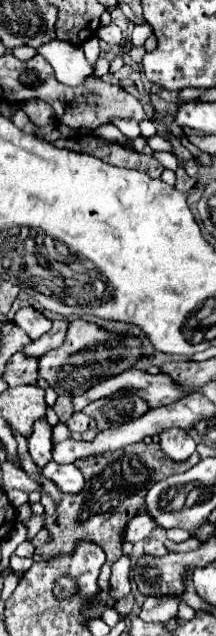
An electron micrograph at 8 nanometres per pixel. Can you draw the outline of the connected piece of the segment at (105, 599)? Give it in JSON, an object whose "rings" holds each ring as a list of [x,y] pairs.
{"rings":[[[140,441],[134,445],[126,445],[118,451],[110,451],[110,453],[102,453],[98,457],[88,457],[88,459],[76,461],[74,465],[82,471],[82,475],[86,479],[86,487],[78,495],[66,495],[58,489],[56,483],[42,477],[42,469],[36,467],[36,463],[32,463],[32,457],[20,459],[22,469],[28,473],[28,477],[42,483],[40,503],[46,507],[46,529],[52,535],[52,541],[48,545],[42,545],[36,549],[34,561],[50,559],[58,553],[70,553],[72,547],[76,545],[76,541],[80,541],[80,539],[98,543],[106,553],[106,563],[102,567],[102,573],[98,579],[100,597],[94,601],[94,617],[100,617],[106,607],[114,605],[114,599],[108,595],[110,567],[124,555],[122,553],[124,527],[128,525],[128,519],[132,519],[140,511],[144,511],[144,495],[148,493],[148,487],[152,487],[152,483],[158,483],[160,479],[166,479],[174,473],[184,473],[198,461],[200,461],[200,455],[194,453],[188,459],[188,463],[172,463],[172,459],[168,459],[168,455],[164,455],[164,451],[160,451],[158,443],[146,445],[144,441]]]}

